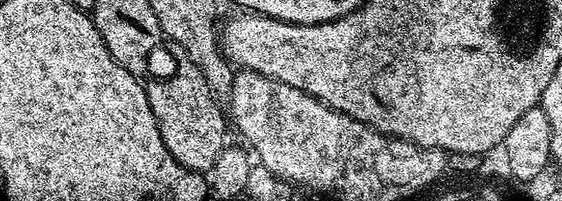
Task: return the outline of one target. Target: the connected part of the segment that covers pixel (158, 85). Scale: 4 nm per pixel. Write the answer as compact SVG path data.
M184 66L165 80L149 83L147 89L150 110L158 122L166 150L170 150L172 157L184 168L207 174L214 166L218 154L226 147L226 112L221 101L216 100L207 86L202 72L194 67Z

